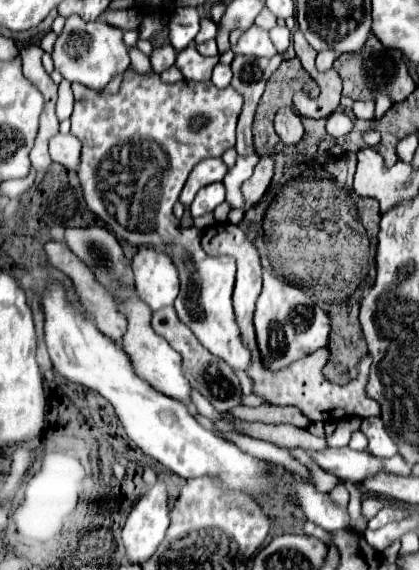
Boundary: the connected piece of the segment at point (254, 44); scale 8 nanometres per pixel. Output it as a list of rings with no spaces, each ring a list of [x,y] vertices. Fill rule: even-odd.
[[[252,25],[236,45],[232,45],[232,51],[236,55],[250,55],[250,57],[274,57],[276,49],[268,37],[268,31],[258,29]]]

